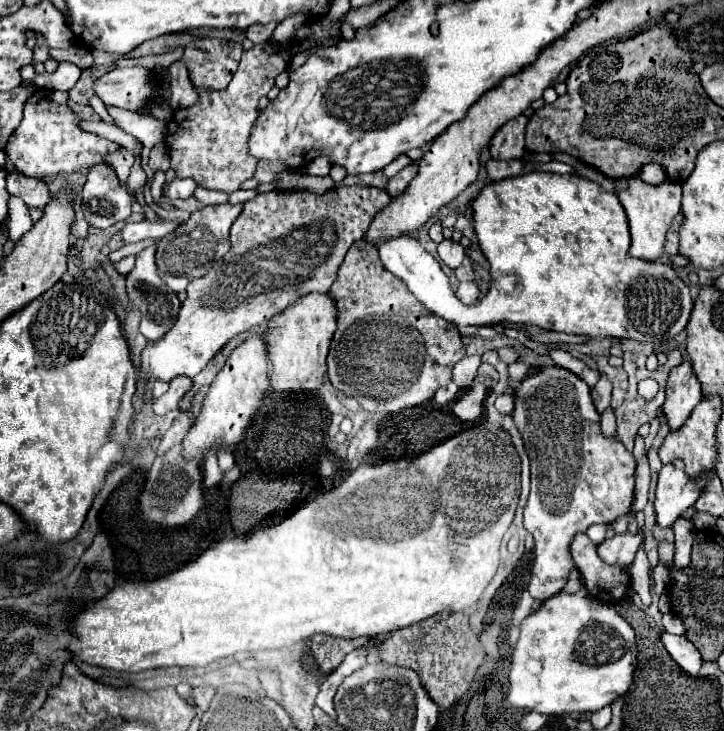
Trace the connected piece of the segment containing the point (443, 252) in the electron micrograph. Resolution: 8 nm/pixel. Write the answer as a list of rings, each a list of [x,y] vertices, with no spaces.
[[[442,240],[438,244],[438,256],[440,260],[448,266],[448,268],[458,268],[462,264],[462,260],[466,258],[464,254],[464,246],[460,242],[454,242],[454,240]]]

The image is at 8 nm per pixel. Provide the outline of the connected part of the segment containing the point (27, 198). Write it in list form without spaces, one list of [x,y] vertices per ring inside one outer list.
[[[10,172],[6,176],[6,182],[8,192],[20,196],[28,206],[44,210],[44,206],[50,202],[50,190],[44,180],[32,180],[30,176],[24,176],[20,172]]]

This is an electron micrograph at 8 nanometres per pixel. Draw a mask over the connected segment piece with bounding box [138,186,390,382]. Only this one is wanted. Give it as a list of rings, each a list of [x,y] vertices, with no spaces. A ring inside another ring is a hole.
[[[336,186],[324,194],[308,190],[272,190],[248,200],[230,228],[230,252],[224,260],[216,262],[208,274],[190,280],[176,324],[162,336],[162,340],[146,344],[142,350],[138,380],[170,382],[176,376],[194,378],[234,336],[268,322],[304,294],[328,292],[348,248],[364,238],[372,218],[388,204],[388,192],[370,186]]]

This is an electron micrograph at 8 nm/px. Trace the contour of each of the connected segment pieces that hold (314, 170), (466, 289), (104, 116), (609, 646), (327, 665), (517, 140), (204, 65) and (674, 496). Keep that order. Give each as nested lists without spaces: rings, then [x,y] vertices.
[[[316,156],[314,160],[310,160],[308,162],[308,174],[312,174],[312,176],[328,176],[328,172],[330,172],[330,160],[328,160],[328,156]]]
[[[460,282],[458,290],[456,290],[456,296],[462,304],[474,304],[480,298],[480,290],[474,282]]]
[[[96,95],[93,96],[89,100],[89,104],[92,106],[93,110],[101,117],[101,119],[104,122],[107,122],[110,124],[114,123],[112,117],[108,114],[104,103],[102,102],[102,100],[100,100],[100,98],[98,98],[98,96]]]
[[[586,590],[576,594],[560,592],[546,600],[520,626],[520,638],[512,652],[508,702],[514,708],[540,714],[584,714],[596,712],[620,698],[632,684],[636,670],[636,638],[632,626],[614,610],[612,604],[594,600]]]
[[[312,636],[312,652],[314,658],[320,666],[322,672],[334,672],[340,662],[344,660],[344,656],[348,652],[352,652],[354,648],[358,648],[360,644],[364,644],[368,638],[364,640],[340,640],[334,636]]]
[[[516,116],[508,120],[502,128],[498,128],[496,136],[492,136],[488,150],[490,158],[494,160],[522,160],[524,156],[524,130],[526,130],[528,118],[526,116]]]
[[[222,38],[194,40],[186,46],[182,62],[200,90],[222,90],[232,80],[242,56],[242,44]]]
[[[666,464],[658,476],[656,488],[656,520],[660,526],[670,528],[684,510],[692,508],[708,484],[708,474],[698,478],[688,478],[682,464]]]

